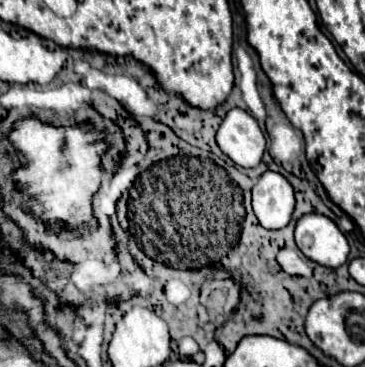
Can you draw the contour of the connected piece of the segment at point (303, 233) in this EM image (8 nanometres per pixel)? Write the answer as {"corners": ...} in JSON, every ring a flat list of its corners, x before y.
{"corners":[[317,212,303,214,295,226,295,242,299,250,313,262,337,268,347,262,349,242,339,226]]}

